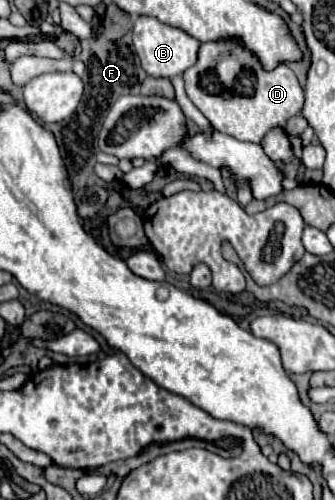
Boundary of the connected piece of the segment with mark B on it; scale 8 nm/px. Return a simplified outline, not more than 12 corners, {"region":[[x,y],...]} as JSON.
{"region":[[136,16],[132,38],[146,74],[172,78],[200,42],[154,16]]}

